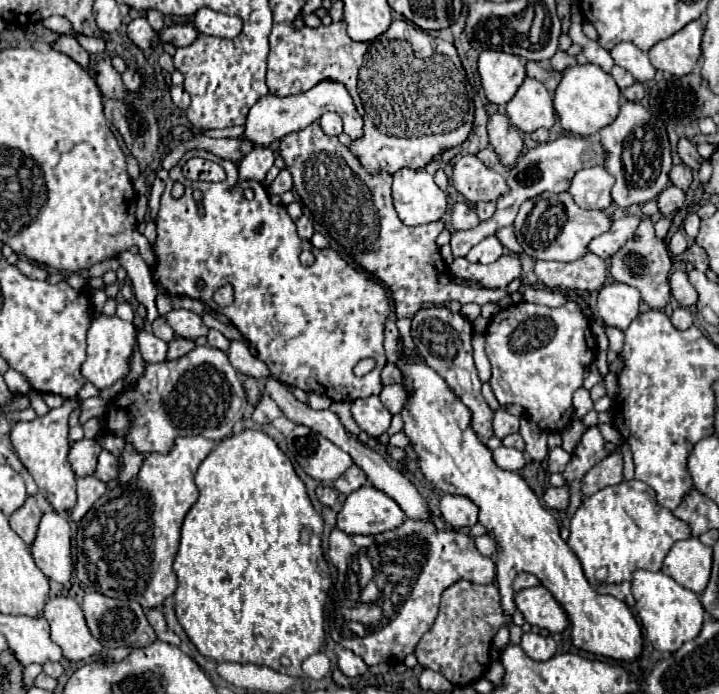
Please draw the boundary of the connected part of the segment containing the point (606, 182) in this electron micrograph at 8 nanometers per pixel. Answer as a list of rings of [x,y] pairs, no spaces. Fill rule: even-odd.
[[[603,166],[581,168],[569,186],[569,194],[579,208],[605,210],[611,204],[611,186],[615,178]]]

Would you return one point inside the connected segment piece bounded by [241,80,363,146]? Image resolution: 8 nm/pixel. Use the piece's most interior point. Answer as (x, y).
(272, 118)

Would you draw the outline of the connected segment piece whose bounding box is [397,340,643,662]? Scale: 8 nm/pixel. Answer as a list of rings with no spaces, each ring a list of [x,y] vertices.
[[[399,340],[399,352],[401,356],[397,360],[397,368],[403,374],[403,388],[413,390],[413,396],[401,410],[405,424],[403,432],[419,456],[423,476],[435,488],[445,494],[467,496],[477,504],[479,522],[485,526],[489,536],[495,536],[499,546],[495,568],[503,608],[505,594],[509,594],[509,584],[513,584],[513,568],[517,572],[529,572],[537,576],[545,588],[549,588],[567,612],[575,646],[585,652],[633,662],[641,654],[643,636],[627,604],[615,596],[595,592],[583,574],[579,558],[561,538],[555,516],[539,504],[535,492],[519,474],[507,472],[493,462],[491,450],[471,428],[471,410],[419,356],[405,356],[403,340]]]

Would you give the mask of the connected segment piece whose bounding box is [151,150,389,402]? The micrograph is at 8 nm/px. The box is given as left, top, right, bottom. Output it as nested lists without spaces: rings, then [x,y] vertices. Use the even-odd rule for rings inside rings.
[[[191,150],[169,170],[157,214],[157,238],[151,250],[155,256],[155,266],[151,268],[153,282],[159,282],[171,296],[197,296],[211,310],[221,312],[259,350],[259,358],[267,362],[273,376],[305,392],[325,394],[335,402],[351,402],[381,392],[379,372],[385,366],[383,326],[389,316],[385,288],[345,264],[335,250],[317,250],[303,242],[285,206],[273,206],[261,182],[237,180],[235,162],[205,150]],[[193,156],[221,164],[227,180],[191,182],[183,178],[181,168]],[[175,180],[185,186],[181,198],[171,196]],[[245,188],[255,190],[253,200],[245,200]],[[193,190],[201,190],[201,204],[193,200]],[[305,248],[315,254],[315,264],[307,268],[299,262],[299,254]],[[343,266],[347,266],[347,272],[343,272]],[[199,278],[205,280],[205,288],[195,286]],[[225,284],[233,286],[235,300],[231,306],[219,308],[213,302],[213,292]],[[361,358],[373,358],[375,368],[357,378],[353,368]]]

